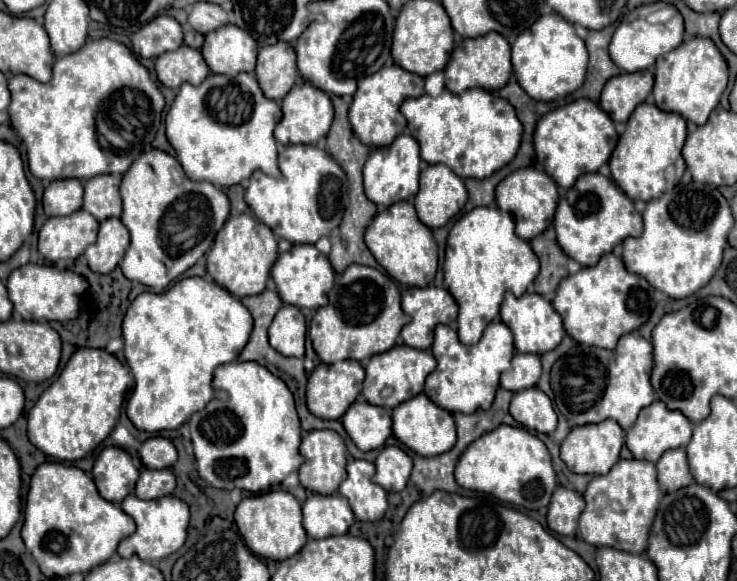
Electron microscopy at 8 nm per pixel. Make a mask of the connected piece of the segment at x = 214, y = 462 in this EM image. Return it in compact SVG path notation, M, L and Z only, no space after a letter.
M228 362L214 370L212 388L226 392L226 398L212 398L204 410L198 410L190 418L190 438L200 478L222 490L234 490L238 486L242 490L260 492L268 490L274 484L280 484L290 472L300 468L304 462L298 450L302 432L300 420L294 406L294 394L288 390L282 378L274 376L258 362Z

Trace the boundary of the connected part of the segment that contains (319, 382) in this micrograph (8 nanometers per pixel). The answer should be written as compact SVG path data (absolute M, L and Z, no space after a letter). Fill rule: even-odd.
M344 360L336 364L320 364L314 368L314 372L308 378L308 388L306 388L306 400L308 400L308 410L316 414L318 418L340 418L350 404L358 398L362 392L362 382L364 382L364 368L356 360Z

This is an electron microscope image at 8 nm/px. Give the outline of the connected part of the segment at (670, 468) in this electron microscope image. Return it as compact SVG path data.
M684 448L668 450L656 462L656 470L658 470L658 484L660 484L660 490L664 490L664 494L676 492L694 482L694 476L688 470Z

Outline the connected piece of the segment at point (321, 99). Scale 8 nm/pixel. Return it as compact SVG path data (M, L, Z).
M298 80L292 86L292 90L282 100L282 112L284 116L274 130L274 136L280 144L316 144L322 136L328 134L334 120L334 108L330 98L308 80Z

